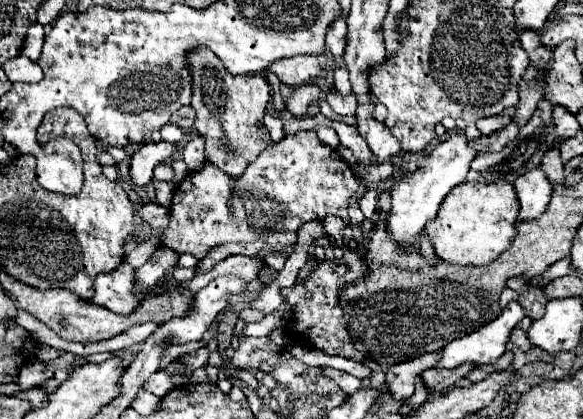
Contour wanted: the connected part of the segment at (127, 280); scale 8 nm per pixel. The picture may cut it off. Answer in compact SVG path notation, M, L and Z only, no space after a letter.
M121 263L111 273L101 273L95 279L93 303L121 315L129 315L141 303L141 289L135 285L135 269Z

